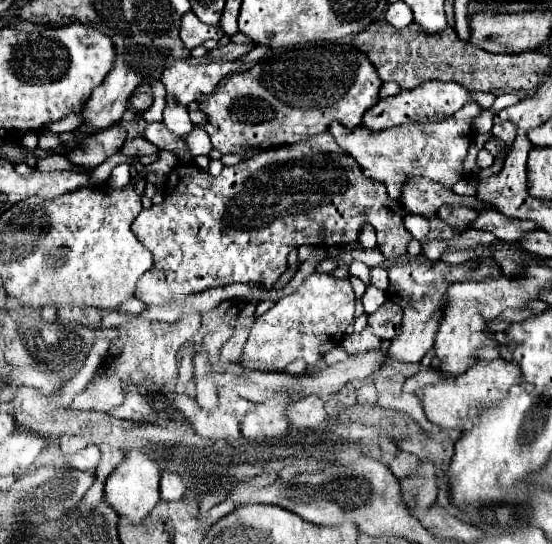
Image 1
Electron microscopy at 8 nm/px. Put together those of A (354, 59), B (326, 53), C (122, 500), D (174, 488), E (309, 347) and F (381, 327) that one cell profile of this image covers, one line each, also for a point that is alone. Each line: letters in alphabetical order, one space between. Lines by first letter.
A B
C
D
E
F

